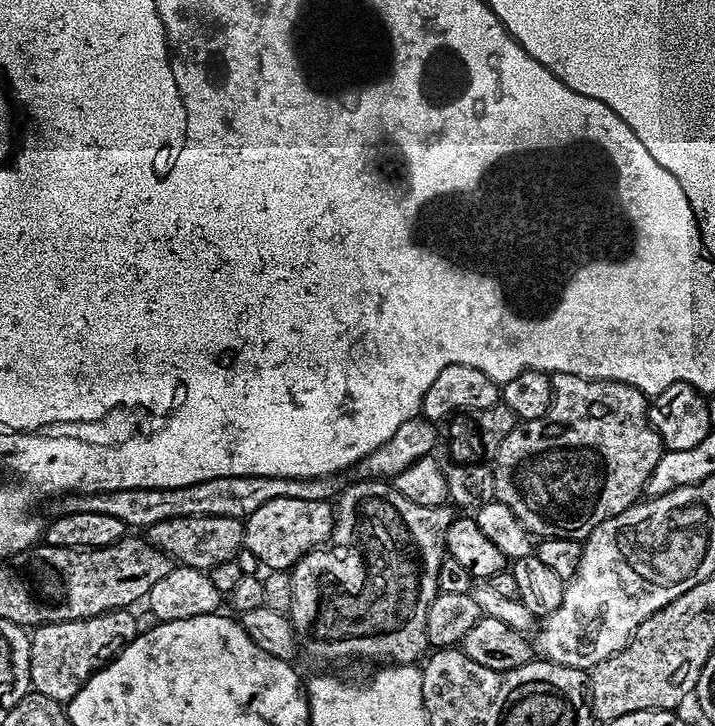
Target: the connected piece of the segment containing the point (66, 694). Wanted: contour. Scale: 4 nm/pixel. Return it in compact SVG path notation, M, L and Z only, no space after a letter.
M128 610L103 612L100 616L91 616L85 620L67 620L57 624L39 625L30 636L30 678L35 691L46 694L61 702L73 700L78 690L88 683L96 672L92 666L98 666L110 650L122 645L122 640L133 643L138 635L138 627L132 621L133 613Z

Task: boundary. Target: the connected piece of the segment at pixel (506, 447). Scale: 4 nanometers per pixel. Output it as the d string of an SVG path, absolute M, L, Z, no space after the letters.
M555 373L552 376L552 405L550 410L546 410L546 414L542 414L542 418L517 423L516 428L510 430L510 434L506 434L502 446L498 446L495 457L490 464L494 474L495 499L506 506L510 506L510 510L514 510L514 514L524 523L525 528L532 533L533 537L552 537L579 542L587 540L588 535L599 524L606 522L606 518L622 514L622 510L626 510L641 499L642 493L647 489L650 474L654 474L654 466L658 466L658 458L666 451L663 442L660 441L660 435L656 433L648 420L649 403L649 397L629 384L614 382L613 380L587 380L574 374Z

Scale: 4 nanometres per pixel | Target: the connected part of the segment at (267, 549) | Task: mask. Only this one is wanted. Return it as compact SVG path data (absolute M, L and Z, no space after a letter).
M276 498L266 502L261 509L248 516L244 522L244 545L254 556L259 565L269 571L287 571L308 552L327 543L335 527L333 505L329 501L314 499Z

